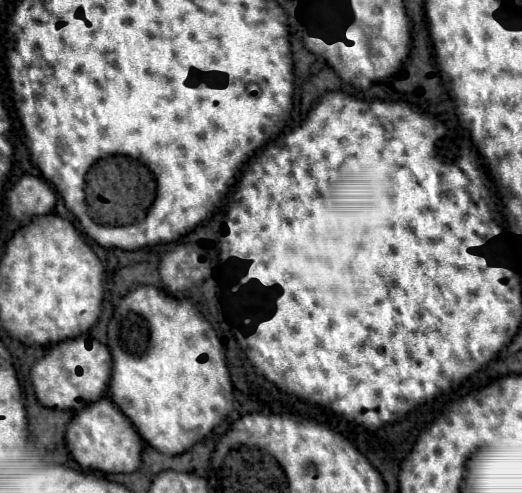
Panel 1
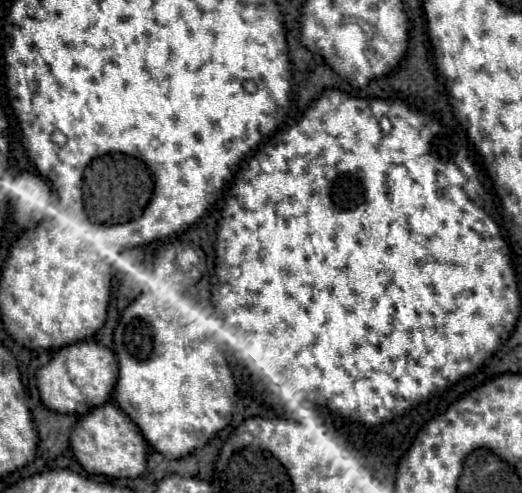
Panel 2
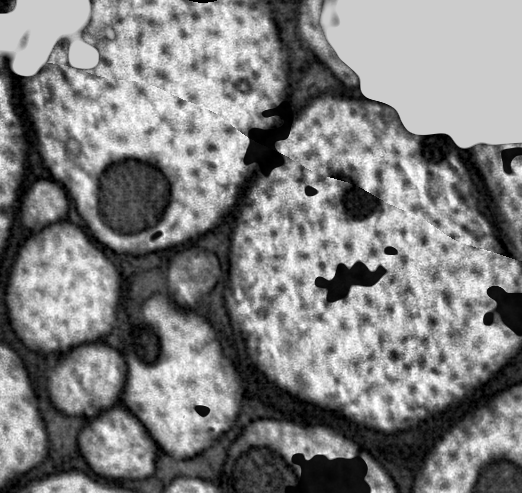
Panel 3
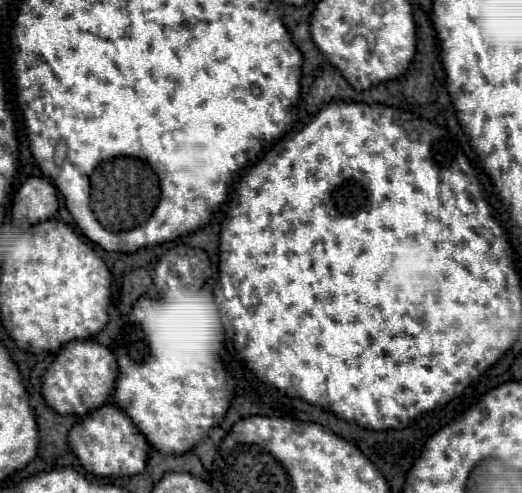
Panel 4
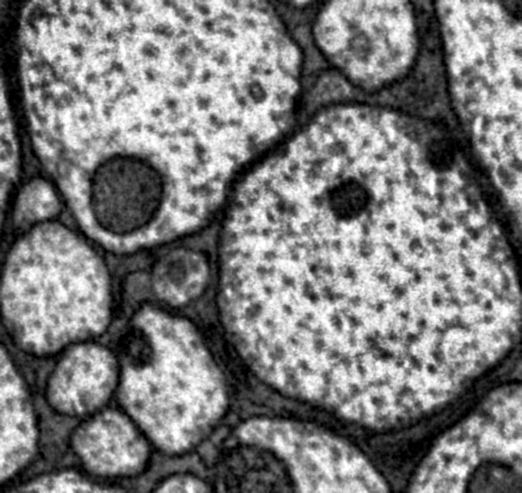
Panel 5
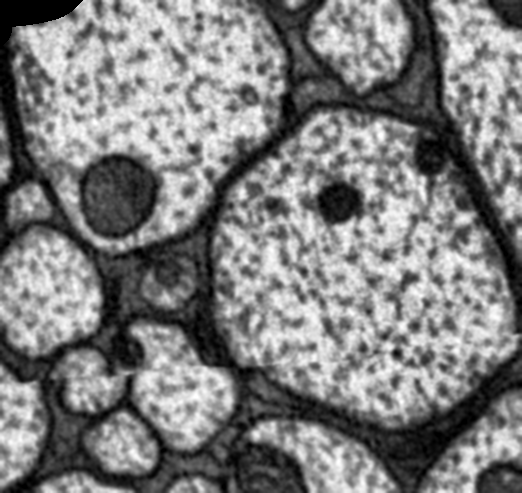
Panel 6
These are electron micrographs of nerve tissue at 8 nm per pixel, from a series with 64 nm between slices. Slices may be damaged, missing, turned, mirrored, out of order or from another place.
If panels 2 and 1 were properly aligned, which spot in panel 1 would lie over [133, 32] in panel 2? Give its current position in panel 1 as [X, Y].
[137, 35]

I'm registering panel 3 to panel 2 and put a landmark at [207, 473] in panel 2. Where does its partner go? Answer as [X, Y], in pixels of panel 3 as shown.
[214, 474]

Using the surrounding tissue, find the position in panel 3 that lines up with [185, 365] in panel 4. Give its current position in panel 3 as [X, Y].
[196, 369]

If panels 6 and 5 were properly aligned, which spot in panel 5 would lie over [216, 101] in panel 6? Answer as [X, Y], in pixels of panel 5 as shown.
[226, 100]

